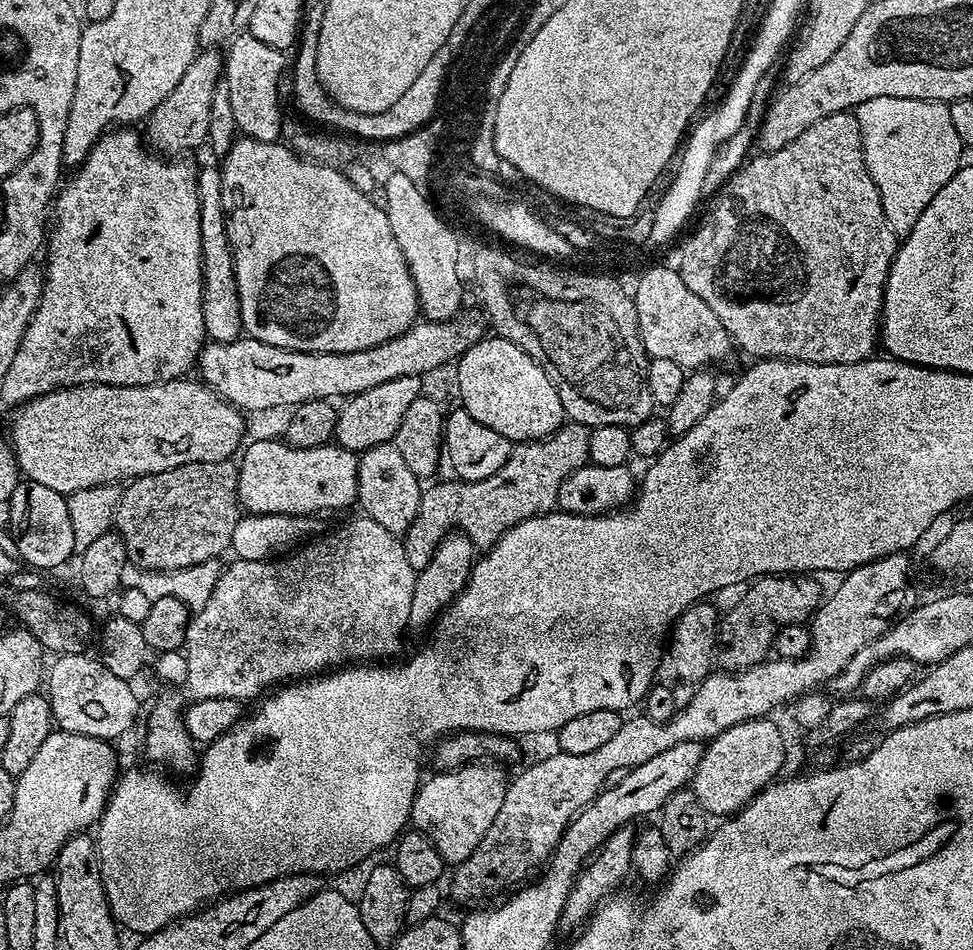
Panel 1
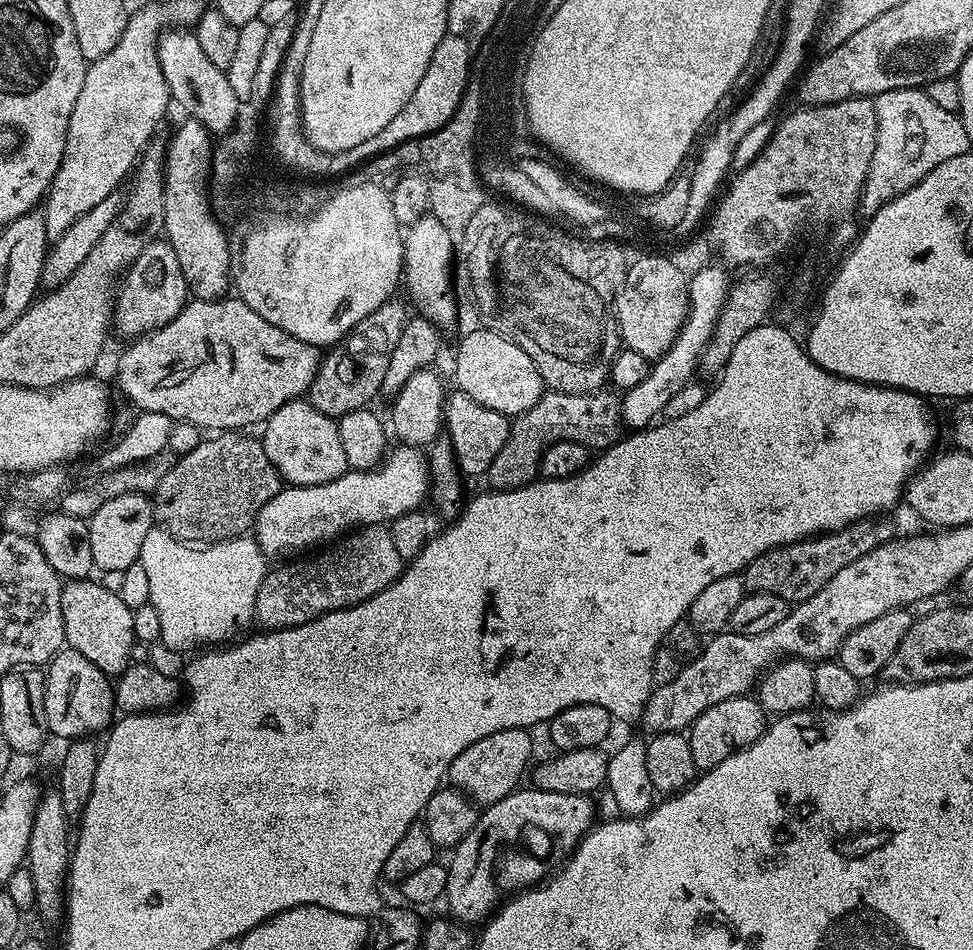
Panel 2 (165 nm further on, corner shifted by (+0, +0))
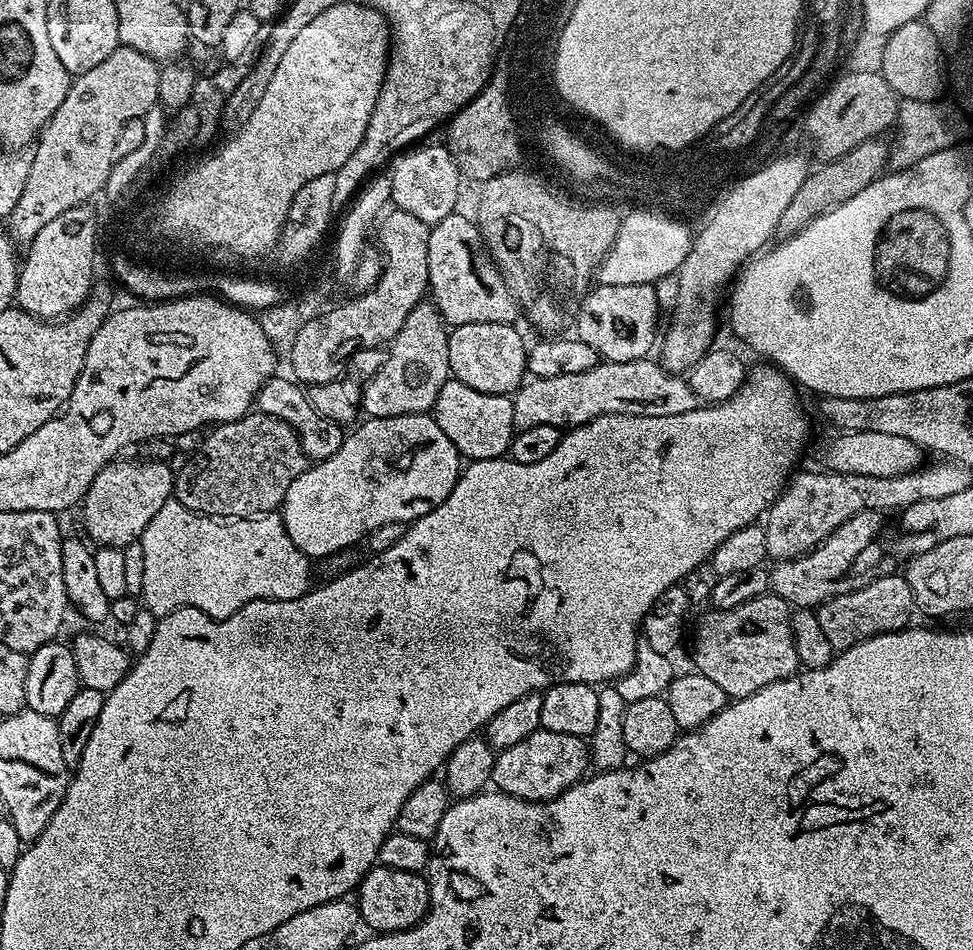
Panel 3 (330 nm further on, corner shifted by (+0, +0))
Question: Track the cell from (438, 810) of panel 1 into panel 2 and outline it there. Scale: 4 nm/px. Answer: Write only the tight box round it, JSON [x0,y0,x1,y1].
[447,728,532,806]

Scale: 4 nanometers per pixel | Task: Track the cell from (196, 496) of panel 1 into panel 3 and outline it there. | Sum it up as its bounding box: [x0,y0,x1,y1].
[174,410,310,520]

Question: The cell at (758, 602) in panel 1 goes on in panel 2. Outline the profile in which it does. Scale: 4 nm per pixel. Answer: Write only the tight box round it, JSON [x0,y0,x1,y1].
[744,518,897,602]

